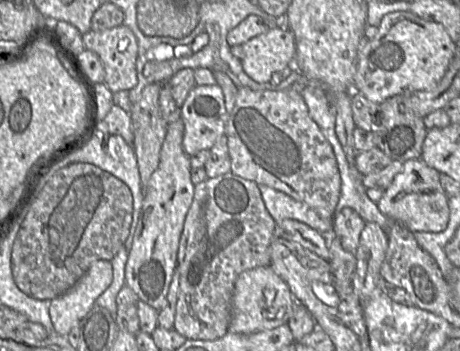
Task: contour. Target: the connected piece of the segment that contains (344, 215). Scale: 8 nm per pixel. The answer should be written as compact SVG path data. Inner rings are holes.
M350 207L336 212L333 218L333 230L345 251L355 253L365 223L363 218Z

